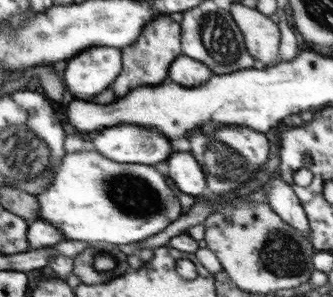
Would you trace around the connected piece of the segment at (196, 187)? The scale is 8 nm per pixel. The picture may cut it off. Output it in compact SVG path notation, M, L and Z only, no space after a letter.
M174 149L173 153L165 160L168 165L168 176L172 184L180 192L193 196L201 196L209 180L200 163L189 151Z

